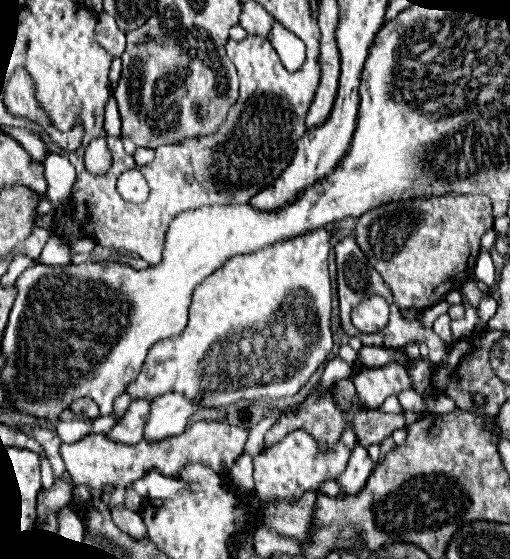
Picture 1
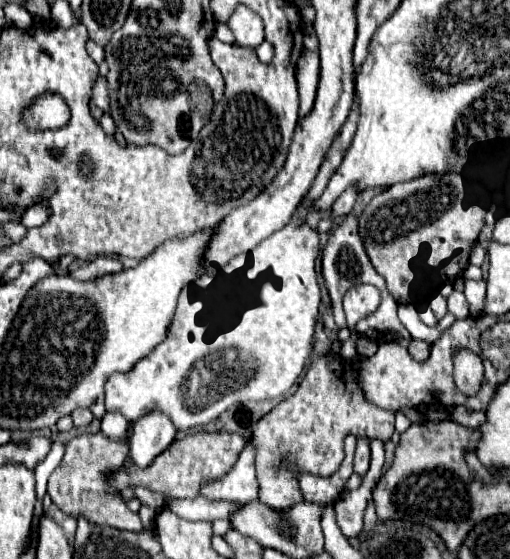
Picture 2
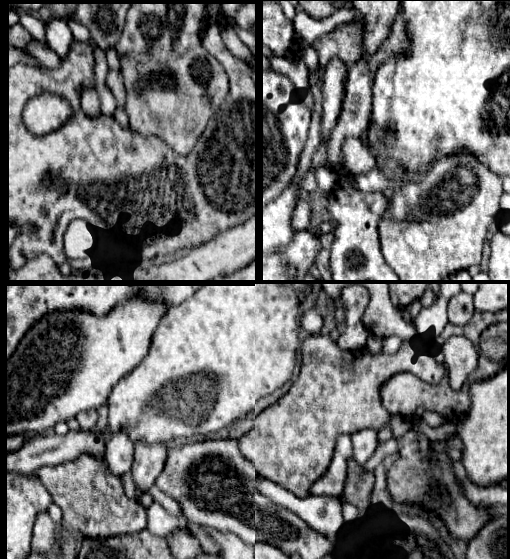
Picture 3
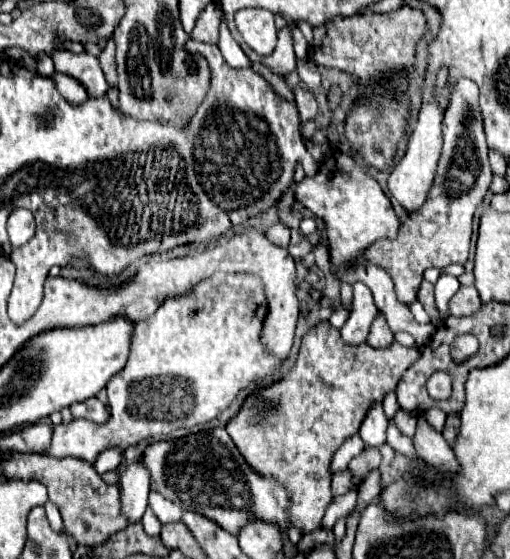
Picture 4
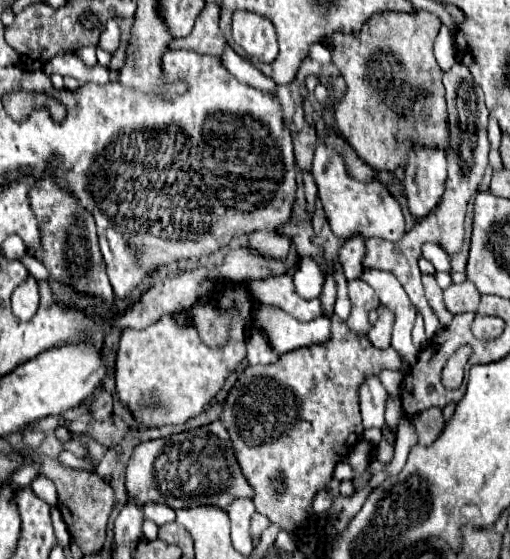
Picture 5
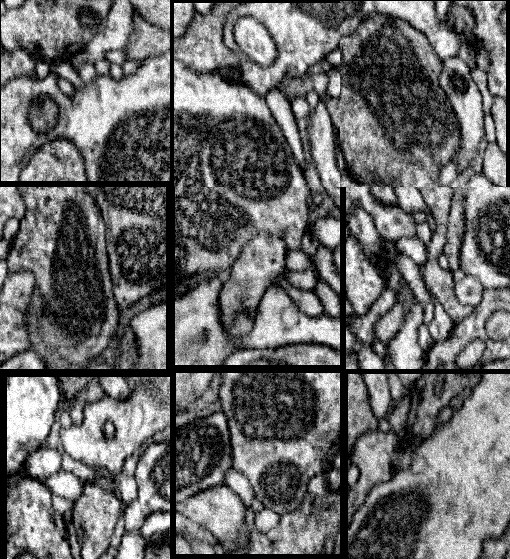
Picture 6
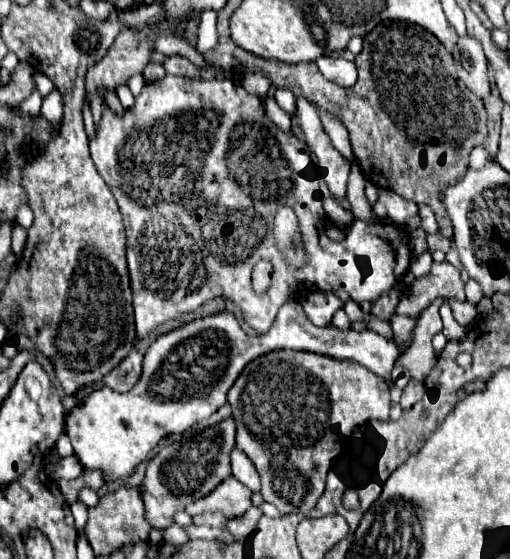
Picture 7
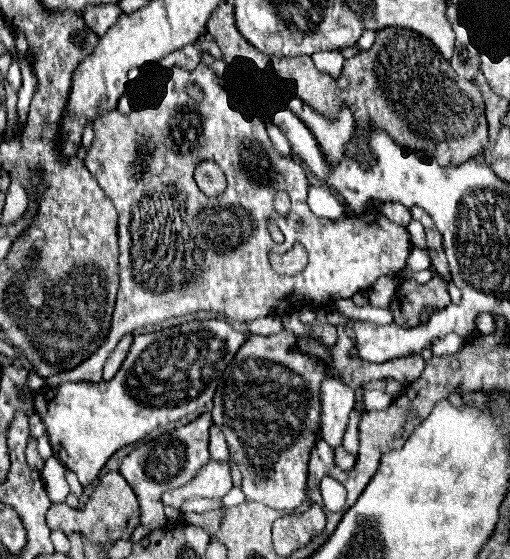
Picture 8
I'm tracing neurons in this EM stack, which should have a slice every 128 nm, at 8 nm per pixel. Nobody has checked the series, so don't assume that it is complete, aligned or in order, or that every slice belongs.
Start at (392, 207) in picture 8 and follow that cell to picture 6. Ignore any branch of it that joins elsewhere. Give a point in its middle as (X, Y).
(382, 190)

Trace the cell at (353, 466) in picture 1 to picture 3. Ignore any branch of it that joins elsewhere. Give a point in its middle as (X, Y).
(365, 442)

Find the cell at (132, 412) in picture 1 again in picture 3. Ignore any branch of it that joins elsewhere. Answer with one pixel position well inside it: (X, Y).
(92, 499)

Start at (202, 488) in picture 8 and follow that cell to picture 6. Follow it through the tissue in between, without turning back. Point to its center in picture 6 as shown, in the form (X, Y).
(218, 509)

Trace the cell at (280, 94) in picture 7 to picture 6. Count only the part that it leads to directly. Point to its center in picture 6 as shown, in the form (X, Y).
(300, 108)

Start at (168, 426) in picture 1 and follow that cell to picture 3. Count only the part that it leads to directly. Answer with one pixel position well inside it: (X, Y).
(148, 460)

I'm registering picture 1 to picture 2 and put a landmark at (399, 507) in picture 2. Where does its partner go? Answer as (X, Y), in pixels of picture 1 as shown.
(397, 509)

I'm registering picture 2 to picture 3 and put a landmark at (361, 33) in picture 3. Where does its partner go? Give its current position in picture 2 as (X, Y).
(353, 33)

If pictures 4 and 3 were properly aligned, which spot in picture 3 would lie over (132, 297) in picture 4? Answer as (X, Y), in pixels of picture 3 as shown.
(138, 303)

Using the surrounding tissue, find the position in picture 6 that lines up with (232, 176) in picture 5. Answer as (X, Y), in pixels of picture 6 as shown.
(235, 178)

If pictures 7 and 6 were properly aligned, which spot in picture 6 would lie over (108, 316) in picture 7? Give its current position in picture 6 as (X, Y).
(90, 304)

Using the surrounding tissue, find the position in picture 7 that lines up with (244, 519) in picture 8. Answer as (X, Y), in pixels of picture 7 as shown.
(265, 520)

